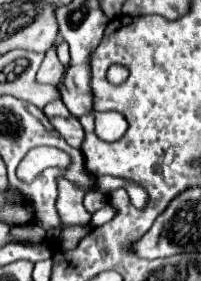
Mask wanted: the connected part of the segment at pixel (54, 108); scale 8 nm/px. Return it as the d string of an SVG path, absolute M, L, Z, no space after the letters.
M56 100L56 102L50 102L50 104L44 108L44 114L46 114L48 118L56 116L64 116L64 118L66 118L66 116L70 116L70 112L66 106L60 102L60 100Z

